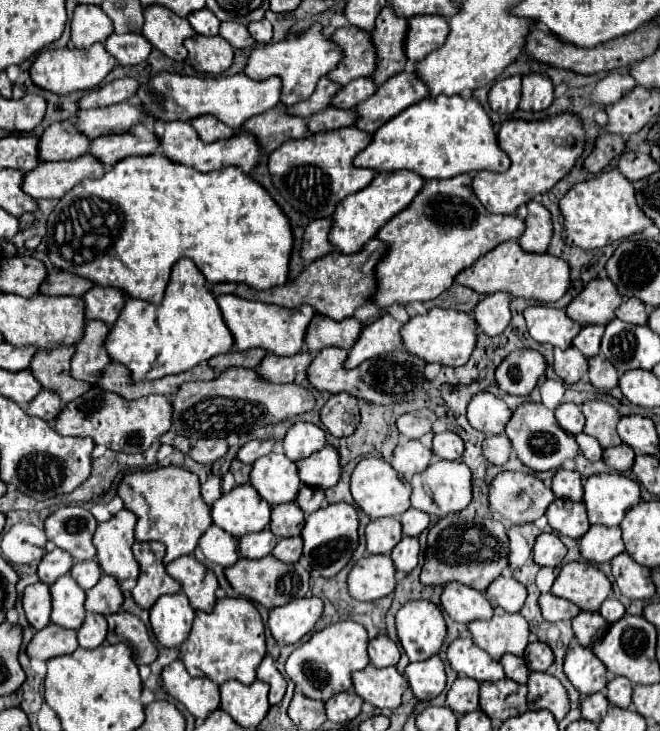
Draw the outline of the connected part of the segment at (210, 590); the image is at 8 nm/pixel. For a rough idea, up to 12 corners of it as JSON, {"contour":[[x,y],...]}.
{"contour":[[192,554],[166,566],[194,610],[212,612],[218,580]]}

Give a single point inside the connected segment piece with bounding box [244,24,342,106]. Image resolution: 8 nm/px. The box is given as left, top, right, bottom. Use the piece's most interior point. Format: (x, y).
(299, 62)

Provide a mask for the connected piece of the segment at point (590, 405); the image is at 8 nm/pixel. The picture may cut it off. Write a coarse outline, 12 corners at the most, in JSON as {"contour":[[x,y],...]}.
{"contour":[[602,400],[582,404],[584,432],[602,448],[618,446],[618,410]]}

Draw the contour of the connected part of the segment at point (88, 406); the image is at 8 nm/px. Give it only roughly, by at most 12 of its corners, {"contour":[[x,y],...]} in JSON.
{"contour":[[90,388],[54,430],[114,452],[146,452],[172,426],[166,396]]}

